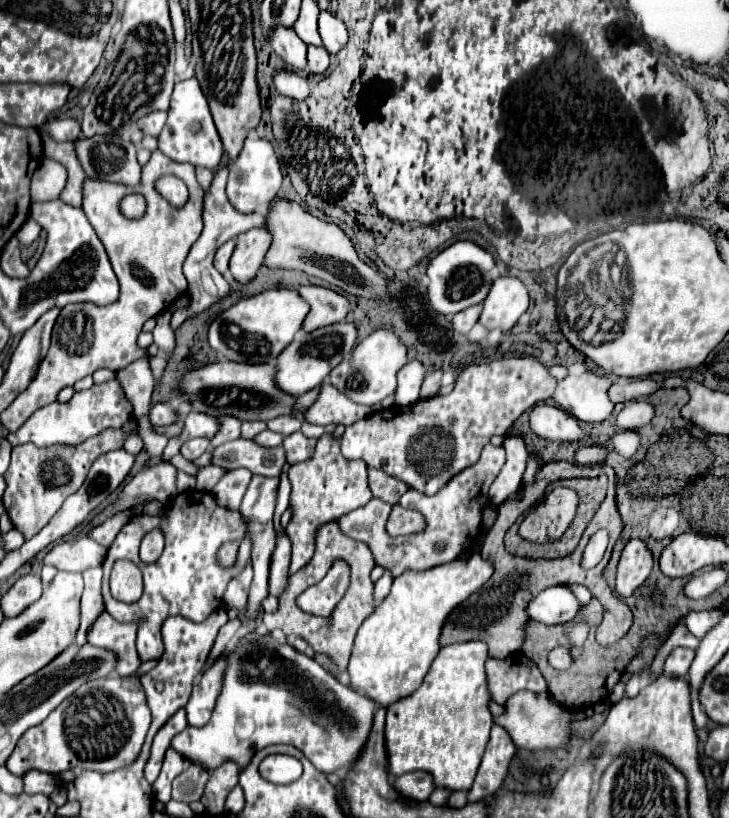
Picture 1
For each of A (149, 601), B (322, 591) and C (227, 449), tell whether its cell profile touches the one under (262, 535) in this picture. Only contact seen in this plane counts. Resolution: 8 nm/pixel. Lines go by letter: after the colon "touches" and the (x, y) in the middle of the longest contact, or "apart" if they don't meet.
A: touches (247, 534)
B: apart
C: touches (265, 475)

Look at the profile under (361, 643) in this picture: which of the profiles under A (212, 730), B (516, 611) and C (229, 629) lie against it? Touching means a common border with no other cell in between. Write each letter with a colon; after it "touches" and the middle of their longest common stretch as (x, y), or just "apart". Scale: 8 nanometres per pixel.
A: touches (364, 694)
B: touches (467, 596)
C: apart

